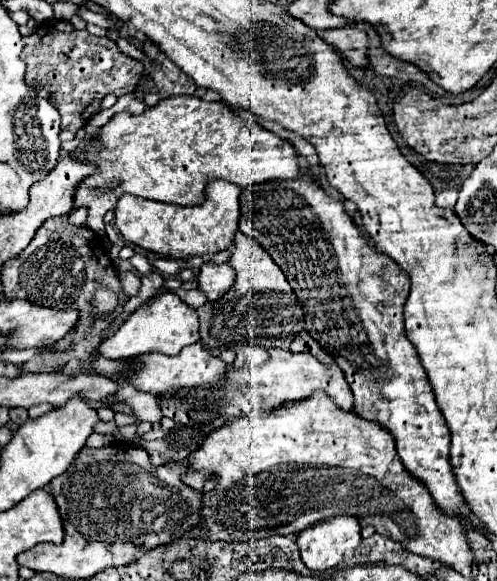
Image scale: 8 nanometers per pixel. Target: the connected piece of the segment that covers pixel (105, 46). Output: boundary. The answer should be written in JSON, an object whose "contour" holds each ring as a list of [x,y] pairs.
{"contour":[[[68,21],[44,23],[32,35],[24,37],[24,51],[20,59],[24,59],[26,63],[24,81],[28,83],[28,87],[32,87],[40,97],[46,97],[48,101],[54,103],[54,107],[62,115],[62,129],[68,129],[72,133],[82,129],[86,121],[90,121],[98,113],[98,103],[102,103],[106,95],[114,93],[116,97],[120,97],[120,95],[132,93],[136,89],[138,79],[144,75],[144,65],[138,59],[132,59],[120,53],[114,41],[110,41],[108,37],[90,35],[86,29],[76,31]]]}

